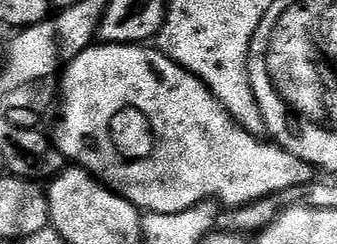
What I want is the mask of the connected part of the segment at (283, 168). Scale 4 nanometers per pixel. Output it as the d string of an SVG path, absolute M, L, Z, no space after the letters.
M103 44L91 46L84 50L70 64L65 65L61 73L62 97L58 100L58 121L54 124L52 139L54 145L62 151L67 161L73 162L77 167L86 169L91 176L102 181L112 191L132 202L143 213L156 216L181 216L189 213L189 208L202 204L206 199L219 200L230 210L237 210L244 204L254 204L257 200L277 197L277 192L286 192L289 188L300 190L305 184L313 184L316 180L316 170L308 162L296 158L291 152L286 152L273 142L267 142L257 135L250 133L234 123L234 119L224 110L224 106L212 94L204 81L191 72L181 68L175 60L171 60L165 52L154 46L135 46L132 44Z

